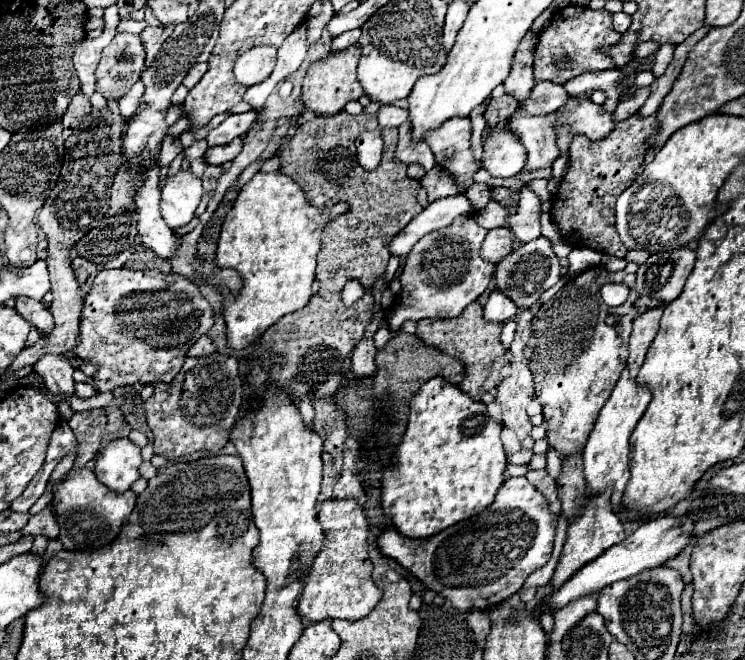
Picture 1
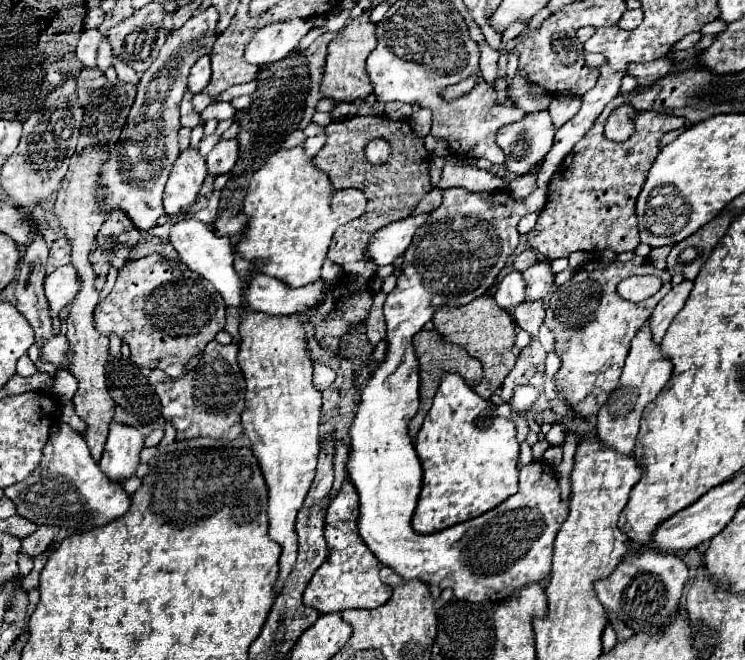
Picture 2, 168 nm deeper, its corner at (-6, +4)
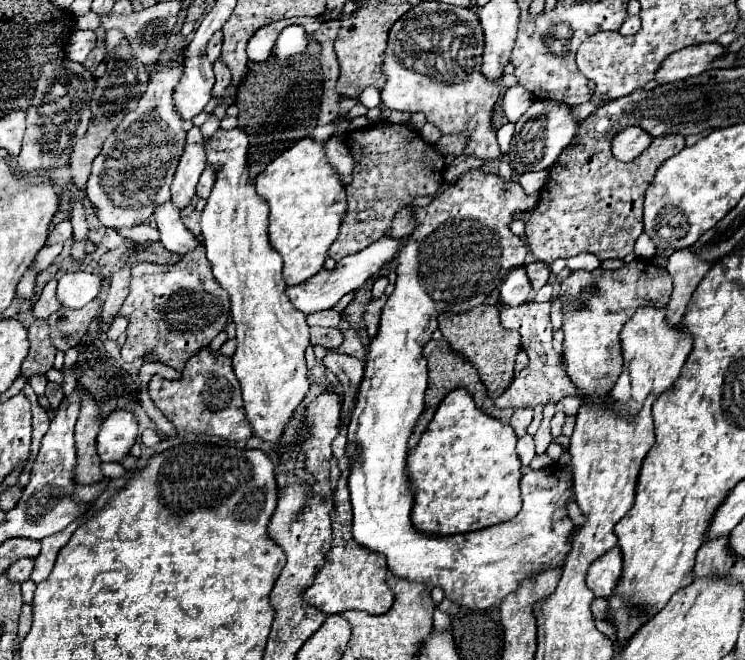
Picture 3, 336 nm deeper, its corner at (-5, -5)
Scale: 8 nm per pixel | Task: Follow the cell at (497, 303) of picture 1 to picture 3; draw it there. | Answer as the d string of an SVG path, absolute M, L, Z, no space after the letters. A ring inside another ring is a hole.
M525 267L509 271L507 279L501 285L501 303L505 305L521 305L533 299L533 287L525 273Z

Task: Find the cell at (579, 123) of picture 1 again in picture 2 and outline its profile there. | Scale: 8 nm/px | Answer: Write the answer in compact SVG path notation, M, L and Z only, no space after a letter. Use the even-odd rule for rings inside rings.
M630 104L618 106L606 122L606 138L614 142L624 142L626 138L630 138L634 132L634 122L632 122L634 114L636 110L630 108Z

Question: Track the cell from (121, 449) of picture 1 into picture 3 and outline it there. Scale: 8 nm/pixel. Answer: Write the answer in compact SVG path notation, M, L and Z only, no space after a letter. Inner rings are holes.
M123 409L111 411L111 415L101 423L97 435L97 453L101 461L119 461L137 441L137 419L133 413Z

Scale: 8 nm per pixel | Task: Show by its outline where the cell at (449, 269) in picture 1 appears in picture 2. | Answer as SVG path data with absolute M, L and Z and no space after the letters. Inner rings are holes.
M462 188L444 190L444 200L440 208L436 208L426 220L426 224L418 228L410 248L404 252L402 276L398 278L396 288L388 294L384 304L384 316L388 326L386 332L388 356L372 374L368 384L362 388L358 416L354 418L354 424L350 428L352 450L346 468L360 496L358 532L366 542L366 546L374 552L374 556L382 564L390 566L402 578L406 580L416 578L426 584L436 584L442 590L452 588L454 596L466 602L484 602L484 600L500 602L522 586L546 580L552 566L554 536L558 534L558 528L564 524L568 510L564 508L562 512L558 482L554 480L548 466L542 462L532 462L520 468L520 490L506 502L498 504L494 510L468 522L454 524L438 534L422 536L412 530L410 520L416 508L416 498L420 494L422 468L412 438L408 436L408 422L418 410L418 380L420 380L418 360L410 344L412 336L420 332L428 320L432 320L438 308L442 308L444 304L452 304L452 300L454 306L464 306L490 290L496 276L504 268L508 256L514 252L518 244L520 238L516 230L518 220L530 212L540 210L544 204L546 204L546 192L542 192L540 188L524 200L514 200L506 192L490 194L490 192L468 192Z

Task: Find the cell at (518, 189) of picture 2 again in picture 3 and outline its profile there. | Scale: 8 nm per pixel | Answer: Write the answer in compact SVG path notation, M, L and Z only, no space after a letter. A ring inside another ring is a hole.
M543 169L543 171L535 171L535 173L523 173L519 177L519 183L521 187L525 189L527 195L539 195L539 189L545 185L547 181L547 173L549 169Z

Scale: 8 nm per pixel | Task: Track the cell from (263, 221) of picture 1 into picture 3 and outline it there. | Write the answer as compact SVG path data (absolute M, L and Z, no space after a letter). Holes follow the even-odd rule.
M305 137L271 161L255 179L257 193L271 207L269 241L283 257L287 285L299 285L319 273L347 211L345 187L337 169L329 165L323 145L323 141Z

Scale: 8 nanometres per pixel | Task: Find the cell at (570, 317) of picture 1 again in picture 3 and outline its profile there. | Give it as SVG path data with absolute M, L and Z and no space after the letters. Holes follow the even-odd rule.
M645 259L625 263L615 271L571 271L571 275L561 281L559 299L563 301L565 309L563 357L567 361L567 373L571 381L585 393L585 399L601 401L601 397L613 389L623 365L619 333L635 309L645 301L653 301L661 307L667 305L671 289L671 277L667 269Z

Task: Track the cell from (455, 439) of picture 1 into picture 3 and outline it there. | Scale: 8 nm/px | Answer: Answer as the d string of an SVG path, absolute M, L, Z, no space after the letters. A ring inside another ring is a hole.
M465 389L451 391L441 401L441 405L435 411L435 417L427 425L417 447L407 457L407 477L411 483L415 503L411 509L413 525L423 533L455 535L499 525L513 519L521 509L521 461L515 453L515 443L517 435L509 423L503 423L483 413Z

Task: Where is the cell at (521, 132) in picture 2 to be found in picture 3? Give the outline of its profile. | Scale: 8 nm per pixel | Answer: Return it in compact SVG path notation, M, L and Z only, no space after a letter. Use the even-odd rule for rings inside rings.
M535 101L515 123L515 135L511 141L511 151L505 157L507 163L517 171L517 173L527 173L527 171L541 171L551 167L561 151L571 143L579 127L579 121L571 115L571 107L565 103L555 103L555 101Z

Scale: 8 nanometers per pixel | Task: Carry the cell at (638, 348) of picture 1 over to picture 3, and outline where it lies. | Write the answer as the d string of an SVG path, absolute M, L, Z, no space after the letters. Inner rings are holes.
M679 249L669 257L667 271L673 279L673 295L667 303L667 321L679 323L689 307L691 295L715 261L701 261L691 249Z

